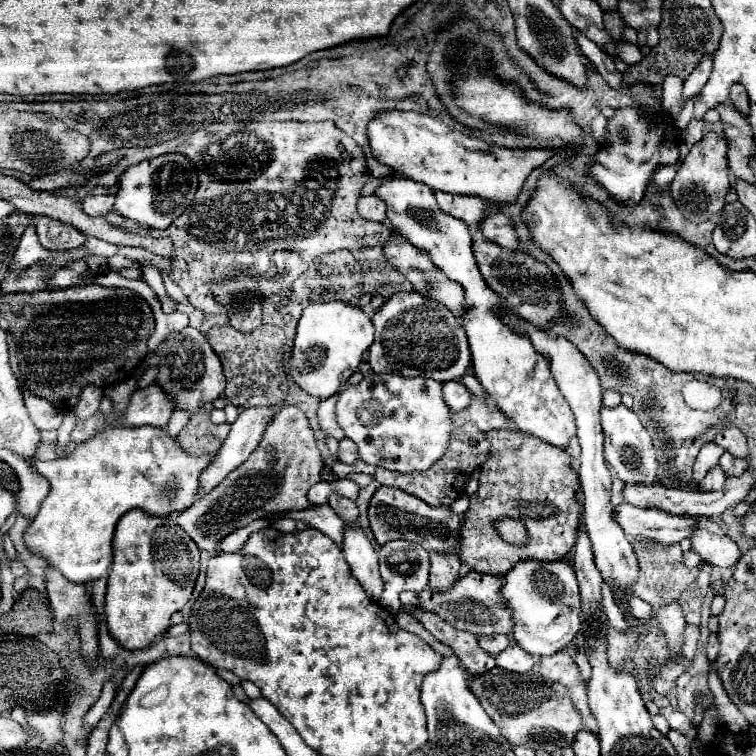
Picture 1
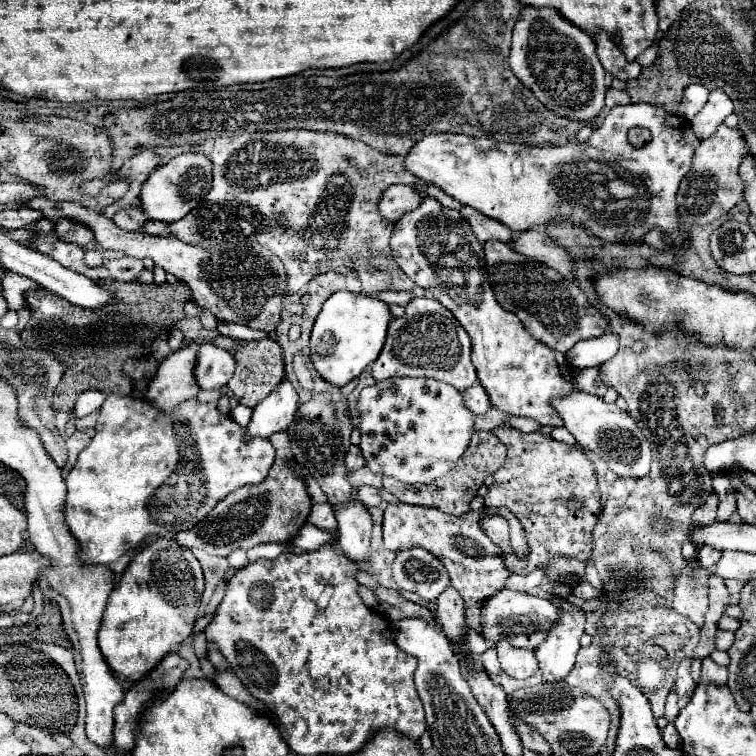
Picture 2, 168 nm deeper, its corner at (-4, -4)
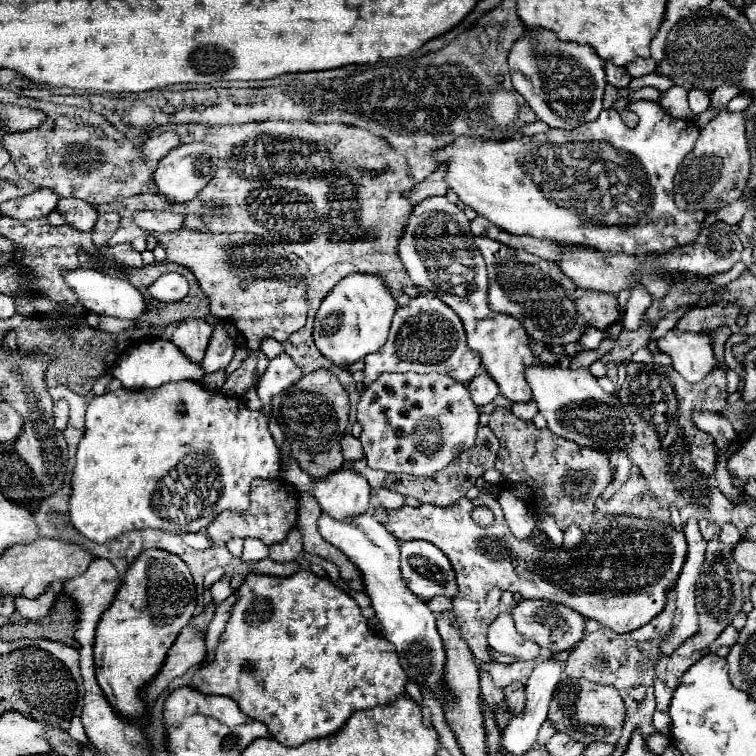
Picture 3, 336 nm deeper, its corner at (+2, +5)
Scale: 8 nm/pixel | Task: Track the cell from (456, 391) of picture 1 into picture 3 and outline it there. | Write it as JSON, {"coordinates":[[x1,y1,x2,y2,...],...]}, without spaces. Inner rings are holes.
{"coordinates":[[485,372,477,374,477,376,475,376,471,382,467,382,465,386,467,386,467,390,469,390,469,394,471,394,471,398,473,398,473,402,475,402,477,406,485,406,485,404,489,404,495,396,499,396,499,388,495,386,495,382,491,382,491,378,487,378]]}

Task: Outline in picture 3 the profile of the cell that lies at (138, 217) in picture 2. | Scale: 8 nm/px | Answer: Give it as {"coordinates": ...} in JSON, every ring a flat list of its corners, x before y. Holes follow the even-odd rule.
{"coordinates":[[135,210,131,222,135,222,139,228,147,232,179,232,183,216,157,210]]}

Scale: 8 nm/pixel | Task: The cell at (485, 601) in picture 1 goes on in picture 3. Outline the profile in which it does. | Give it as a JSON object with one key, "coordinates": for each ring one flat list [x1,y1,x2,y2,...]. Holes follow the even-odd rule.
{"coordinates":[[521,600,519,604,513,606,511,610,515,628,519,634,527,640,533,640,539,644,543,650,549,652,559,652,559,650,571,650,585,634,583,630,583,616,563,604,557,602,547,602,547,600]]}

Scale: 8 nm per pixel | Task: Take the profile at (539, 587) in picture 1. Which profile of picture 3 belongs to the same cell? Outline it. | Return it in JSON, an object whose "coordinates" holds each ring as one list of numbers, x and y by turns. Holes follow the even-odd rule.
{"coordinates":[[555,652,549,658,537,662,537,666,535,666,535,670,533,670,533,674,525,686,527,688,527,706,525,706,523,714,519,718,511,718,509,726,503,730,503,748,507,752,525,754,533,746,539,726,547,720,547,710,549,710,549,702,551,702,551,694,555,690,555,684,559,682,561,674,565,672,565,664,567,664,565,656,567,656,567,652]]}

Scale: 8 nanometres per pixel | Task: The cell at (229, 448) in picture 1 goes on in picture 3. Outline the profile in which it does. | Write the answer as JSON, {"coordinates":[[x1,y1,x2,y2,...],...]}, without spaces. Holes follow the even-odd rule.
{"coordinates":[[285,352,275,356,269,362,269,366,257,386,257,394,261,400,261,412,265,412,269,418,273,418,273,412,271,412,273,398,277,394,281,394,283,390,291,388,299,378,301,378,301,368,295,366,291,356,287,356]]}

